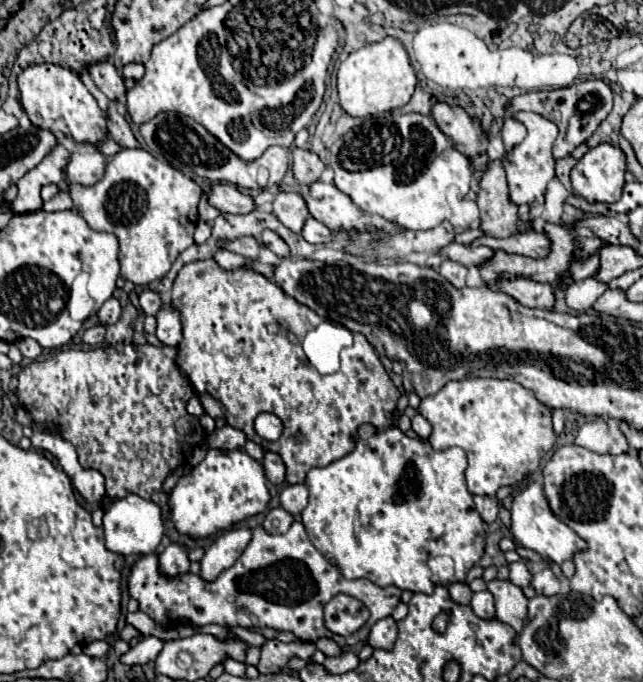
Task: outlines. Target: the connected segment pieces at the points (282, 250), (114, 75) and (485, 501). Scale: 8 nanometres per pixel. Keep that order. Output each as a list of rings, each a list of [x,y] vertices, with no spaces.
[[[265,230],[263,234],[261,234],[261,242],[271,250],[271,252],[275,252],[279,258],[285,258],[285,256],[289,256],[289,246],[281,240],[281,236],[277,236],[273,230]]]
[[[103,60],[103,62],[93,62],[87,66],[91,80],[95,82],[95,86],[111,100],[119,100],[125,94],[125,86],[123,86],[123,78],[117,72],[117,68],[113,66],[113,62]]]
[[[473,496],[473,498],[475,498],[475,506],[477,506],[477,510],[485,522],[497,520],[499,504],[495,498],[489,498],[489,496]]]

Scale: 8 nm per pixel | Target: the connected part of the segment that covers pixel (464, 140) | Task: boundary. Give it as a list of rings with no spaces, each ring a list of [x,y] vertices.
[[[437,104],[431,112],[439,128],[451,138],[455,148],[463,154],[481,154],[473,166],[483,168],[487,166],[487,156],[483,154],[487,150],[487,138],[483,136],[483,130],[475,118],[471,118],[463,108]]]

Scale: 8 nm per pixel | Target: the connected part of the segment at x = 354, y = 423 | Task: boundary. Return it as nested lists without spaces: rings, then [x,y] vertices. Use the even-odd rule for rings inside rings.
[[[215,260],[185,264],[173,282],[171,304],[181,312],[181,322],[183,322],[183,340],[177,346],[179,352],[175,364],[185,374],[189,386],[197,396],[207,394],[223,402],[229,412],[227,424],[243,430],[249,440],[261,444],[265,450],[277,452],[287,466],[289,484],[303,484],[309,468],[331,464],[333,460],[339,460],[341,456],[353,452],[359,426],[371,424],[377,430],[387,430],[391,426],[393,412],[397,410],[397,400],[401,398],[401,392],[391,382],[377,354],[367,352],[365,336],[353,334],[355,342],[351,348],[343,350],[341,368],[335,374],[327,374],[327,376],[319,374],[307,362],[301,344],[291,344],[285,334],[295,332],[299,338],[303,338],[311,328],[325,322],[325,318],[319,316],[309,306],[303,306],[291,296],[287,296],[275,282],[267,280],[259,272],[249,272],[249,270],[225,272],[217,266]],[[269,324],[277,324],[279,328],[277,336],[269,334],[267,330]],[[367,362],[375,364],[373,372],[365,368]],[[261,412],[271,412],[281,418],[283,434],[277,442],[257,438],[255,418]]]

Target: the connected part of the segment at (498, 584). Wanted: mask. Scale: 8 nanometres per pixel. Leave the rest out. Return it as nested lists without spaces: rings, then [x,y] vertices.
[[[491,580],[487,584],[487,590],[495,596],[495,608],[497,608],[497,620],[513,626],[517,632],[521,632],[525,620],[527,620],[527,596],[519,586],[505,580]]]

